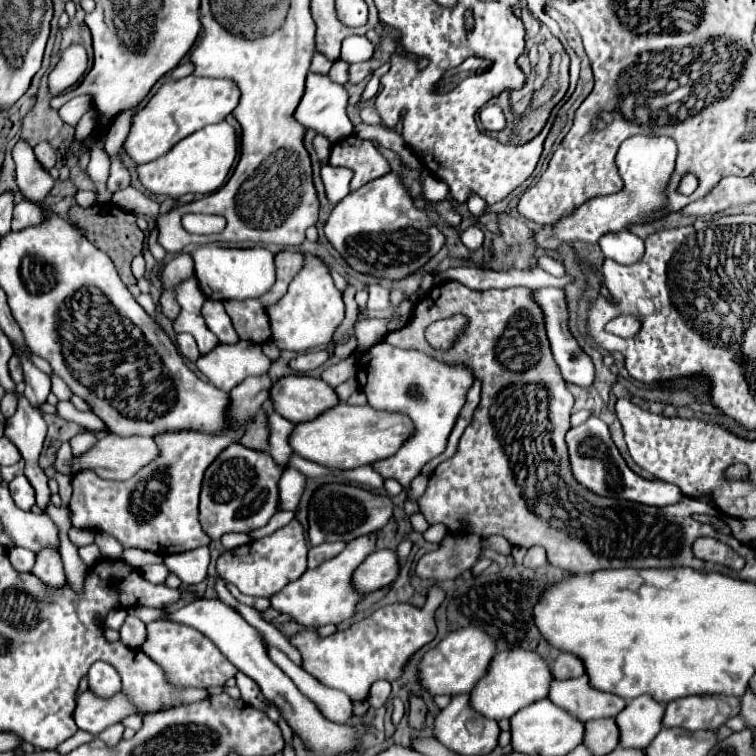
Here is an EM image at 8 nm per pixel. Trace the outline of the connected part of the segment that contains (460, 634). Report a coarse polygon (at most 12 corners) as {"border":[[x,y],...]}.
{"border":[[449,633],[417,665],[431,695],[463,695],[485,675],[493,639]]}

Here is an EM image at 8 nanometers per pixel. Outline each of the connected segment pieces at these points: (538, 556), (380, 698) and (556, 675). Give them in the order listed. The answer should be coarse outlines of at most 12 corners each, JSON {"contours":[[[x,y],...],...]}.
{"contours":[[[543,547],[527,551],[523,565],[547,565],[547,553]],[[389,681],[371,685],[367,701],[373,709],[387,703],[391,693]],[[561,653],[553,667],[553,679],[581,677],[583,663],[569,653]]]}

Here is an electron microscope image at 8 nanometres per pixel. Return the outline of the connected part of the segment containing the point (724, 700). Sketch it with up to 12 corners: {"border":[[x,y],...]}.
{"border":[[683,697],[665,705],[663,727],[717,729],[739,699]]}

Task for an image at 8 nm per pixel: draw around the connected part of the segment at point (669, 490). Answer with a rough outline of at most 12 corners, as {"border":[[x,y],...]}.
{"border":[[591,415],[565,435],[575,481],[597,495],[675,505],[677,485],[629,469]]}

